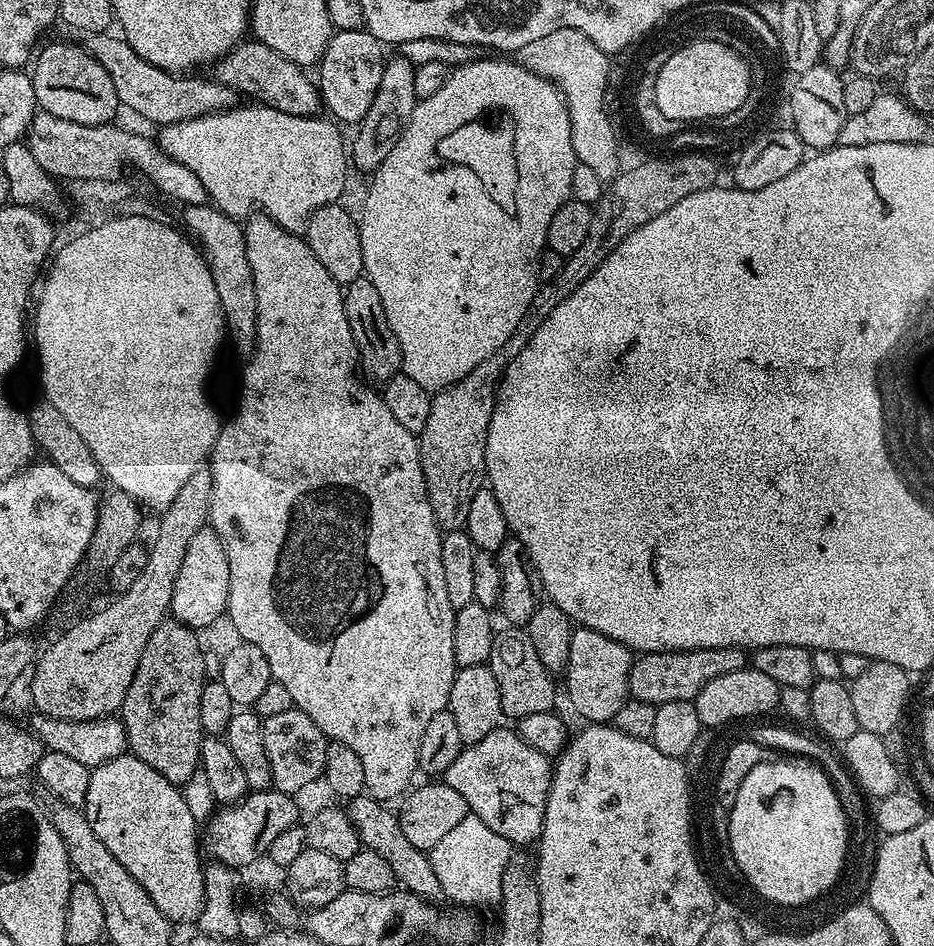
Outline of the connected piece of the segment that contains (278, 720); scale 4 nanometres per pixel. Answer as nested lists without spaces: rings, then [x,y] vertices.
[[[293,706],[283,714],[270,714],[262,720],[262,742],[266,745],[266,758],[270,761],[272,788],[277,792],[300,794],[303,788],[319,781],[326,766],[326,750],[330,743],[328,736],[302,709]]]

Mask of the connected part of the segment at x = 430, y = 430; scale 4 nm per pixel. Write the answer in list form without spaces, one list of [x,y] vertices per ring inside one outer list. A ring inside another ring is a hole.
[[[515,339],[507,340],[503,346],[490,358],[478,362],[466,378],[454,382],[448,388],[442,388],[432,396],[430,406],[430,418],[426,418],[426,426],[418,434],[420,442],[420,461],[422,462],[422,474],[426,478],[426,490],[430,498],[430,506],[434,510],[436,523],[444,532],[461,531],[466,522],[466,513],[470,511],[470,502],[474,494],[485,487],[486,473],[484,463],[486,462],[486,434],[490,430],[490,418],[494,414],[496,405],[496,393],[500,391],[500,382],[504,378],[504,369],[509,362],[520,356],[520,348]]]

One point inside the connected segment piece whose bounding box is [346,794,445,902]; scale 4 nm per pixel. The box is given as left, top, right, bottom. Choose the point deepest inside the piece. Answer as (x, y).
(379, 829)

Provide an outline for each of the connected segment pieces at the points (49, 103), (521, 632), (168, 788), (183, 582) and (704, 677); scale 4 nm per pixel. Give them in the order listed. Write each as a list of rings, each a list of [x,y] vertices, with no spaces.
[[[46,44],[39,49],[30,68],[39,111],[54,114],[54,118],[66,118],[66,122],[78,122],[86,126],[113,123],[117,119],[116,111],[121,111],[122,105],[118,94],[114,94],[114,82],[110,82],[110,74],[102,70],[100,63],[88,53],[87,47]]]
[[[504,626],[504,628],[495,633],[492,637],[492,645],[490,646],[490,654],[488,655],[488,668],[494,674],[494,679],[498,682],[498,694],[502,698],[502,710],[505,717],[511,718],[513,721],[526,718],[526,714],[542,714],[543,712],[553,711],[556,705],[556,688],[558,692],[558,684],[550,675],[546,665],[542,664],[538,653],[528,633],[520,626]]]
[[[131,754],[99,764],[91,774],[82,811],[94,834],[134,874],[138,886],[150,894],[167,920],[177,925],[199,921],[204,909],[205,865],[200,864],[201,841],[196,841],[198,821],[190,814],[183,791]]]
[[[205,526],[190,538],[190,546],[186,546],[186,558],[182,558],[182,570],[178,570],[178,582],[174,582],[171,615],[193,630],[208,628],[227,613],[229,594],[230,562],[222,538],[212,527]]]
[[[703,648],[689,652],[645,652],[637,655],[632,662],[628,691],[631,699],[650,702],[654,705],[666,702],[695,701],[696,696],[714,678],[730,674],[739,668],[747,668],[750,656],[742,648]]]

